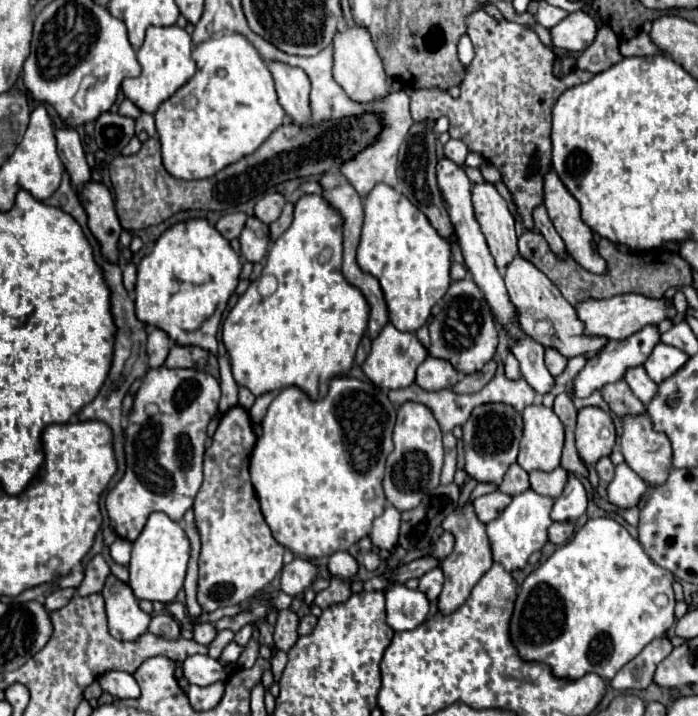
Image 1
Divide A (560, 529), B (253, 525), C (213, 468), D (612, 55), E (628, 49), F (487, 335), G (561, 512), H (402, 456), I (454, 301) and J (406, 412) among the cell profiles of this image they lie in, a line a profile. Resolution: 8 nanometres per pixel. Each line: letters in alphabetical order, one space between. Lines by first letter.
A
B C
D
E
F I
G
H J

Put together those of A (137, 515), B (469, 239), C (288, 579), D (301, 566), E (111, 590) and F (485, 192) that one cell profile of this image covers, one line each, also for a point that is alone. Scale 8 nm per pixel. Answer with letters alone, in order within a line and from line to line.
A
B
C D
E
F

